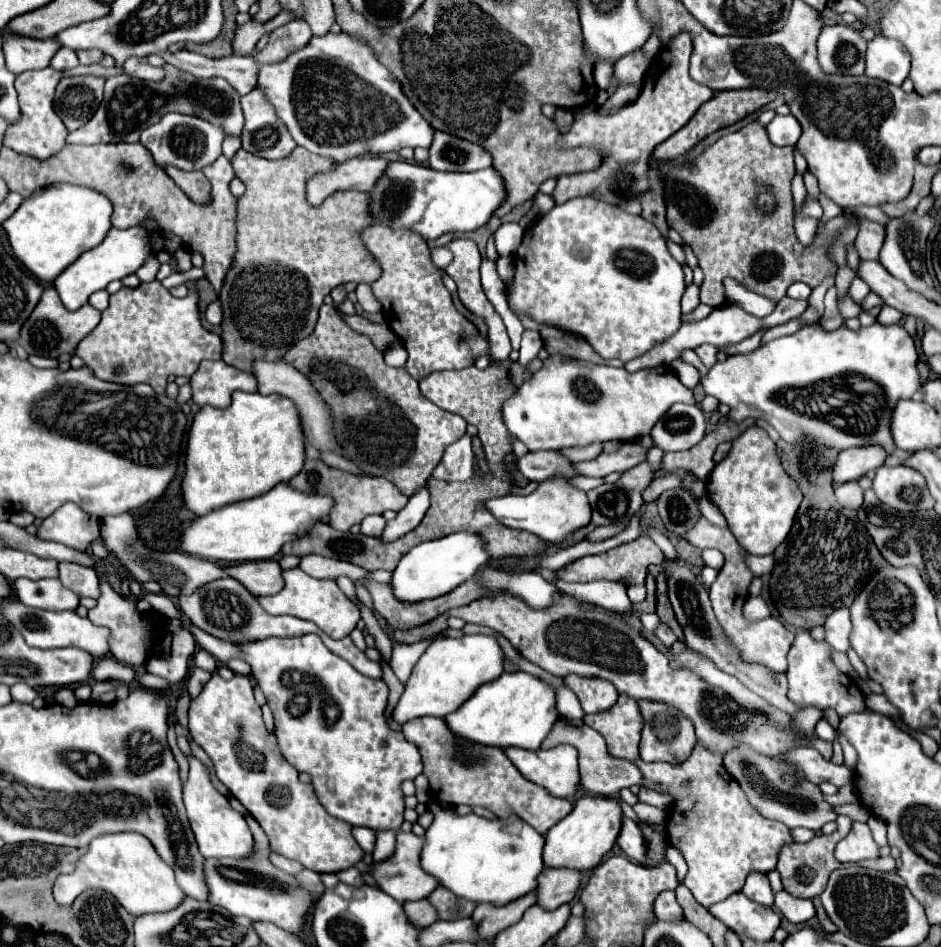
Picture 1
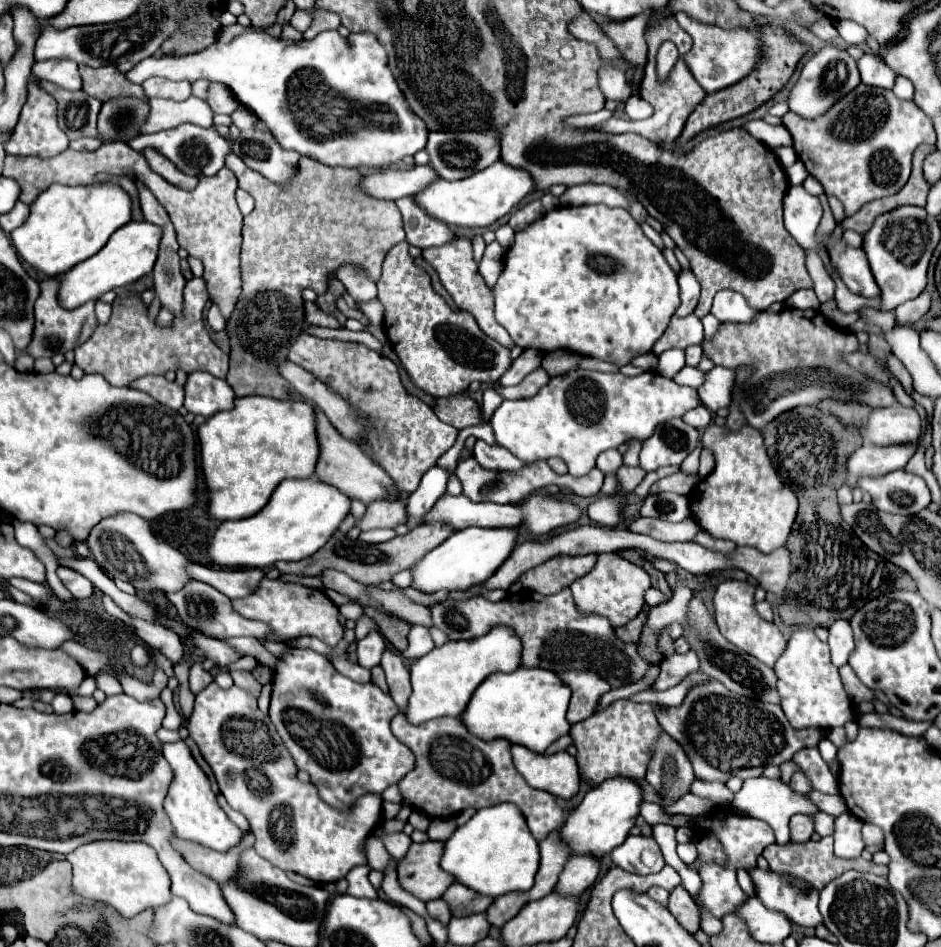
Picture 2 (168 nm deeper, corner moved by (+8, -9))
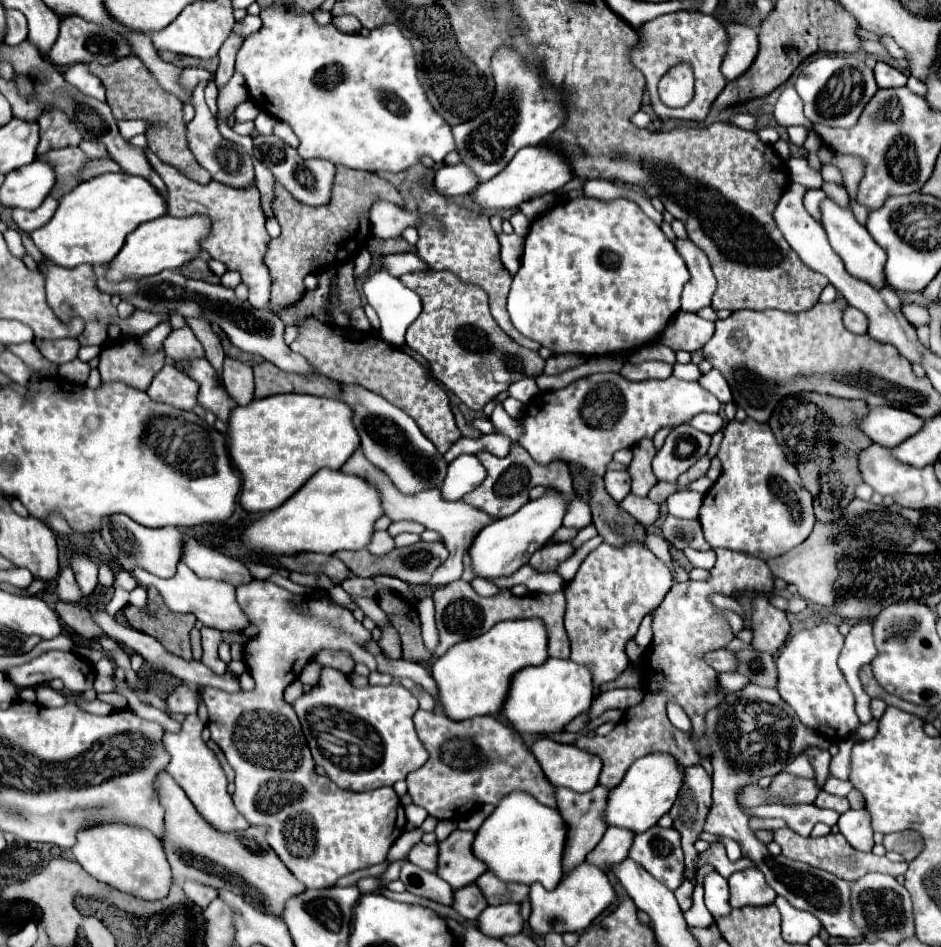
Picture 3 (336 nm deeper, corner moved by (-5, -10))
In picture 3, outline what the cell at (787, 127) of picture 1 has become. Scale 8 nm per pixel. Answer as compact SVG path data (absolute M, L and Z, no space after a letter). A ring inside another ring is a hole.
M737 113L731 117L731 123L747 129L747 131L757 131L757 119L753 115L745 115L745 113Z

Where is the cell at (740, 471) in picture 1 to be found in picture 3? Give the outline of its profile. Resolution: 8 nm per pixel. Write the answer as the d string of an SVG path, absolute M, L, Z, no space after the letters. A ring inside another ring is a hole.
M753 419L729 421L717 457L723 463L721 477L705 493L699 511L709 545L751 553L763 561L779 557L807 539L815 525L813 503L803 489L797 469L787 463L771 427Z

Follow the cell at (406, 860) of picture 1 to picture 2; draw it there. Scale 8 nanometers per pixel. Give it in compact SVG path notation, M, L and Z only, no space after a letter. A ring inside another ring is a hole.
M426 840L422 844L412 844L406 858L402 858L398 866L398 880L402 888L424 902L440 898L454 882L454 878L440 868L442 854L444 842Z

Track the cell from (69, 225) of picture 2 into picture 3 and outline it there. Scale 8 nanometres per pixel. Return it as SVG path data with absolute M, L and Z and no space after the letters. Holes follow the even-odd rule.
M105 173L79 183L59 199L51 221L31 233L33 243L53 263L77 267L79 263L109 263L125 243L125 237L145 221L165 215L163 197L143 177L127 173Z

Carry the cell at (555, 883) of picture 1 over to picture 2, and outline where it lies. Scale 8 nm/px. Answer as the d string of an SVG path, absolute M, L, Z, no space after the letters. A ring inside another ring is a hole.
M576 854L568 858L560 874L558 886L554 890L558 890L560 894L580 896L586 888L594 884L594 880L598 878L598 872L600 872L600 858L592 854Z

